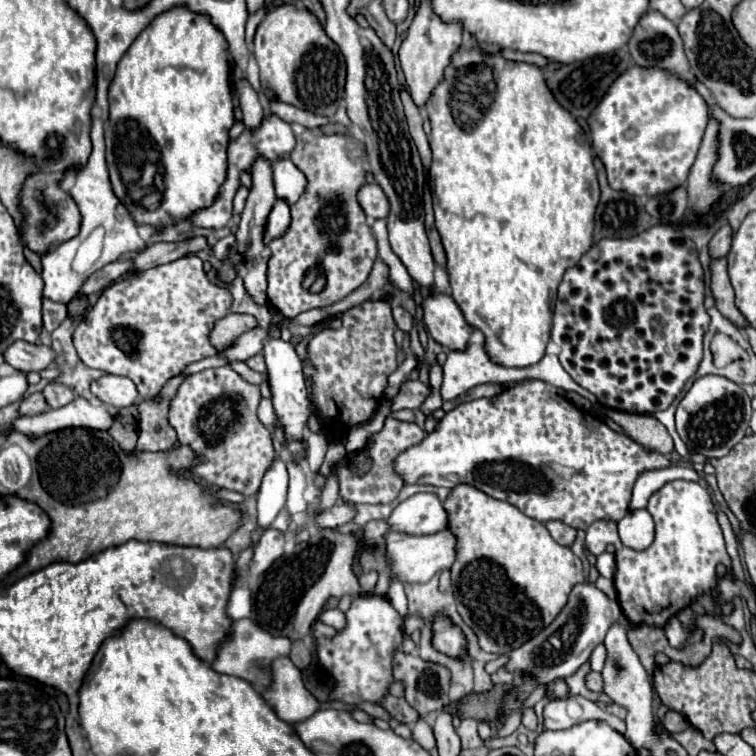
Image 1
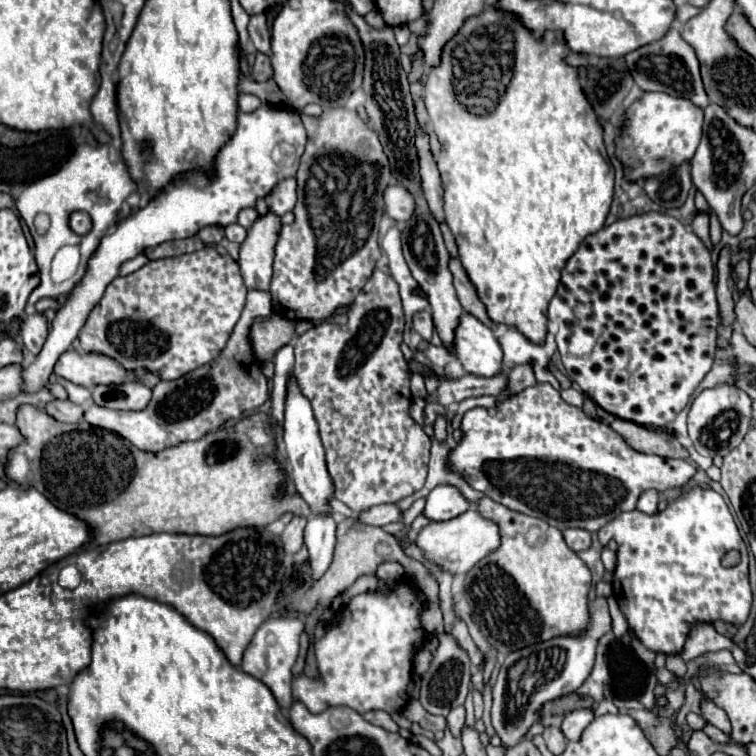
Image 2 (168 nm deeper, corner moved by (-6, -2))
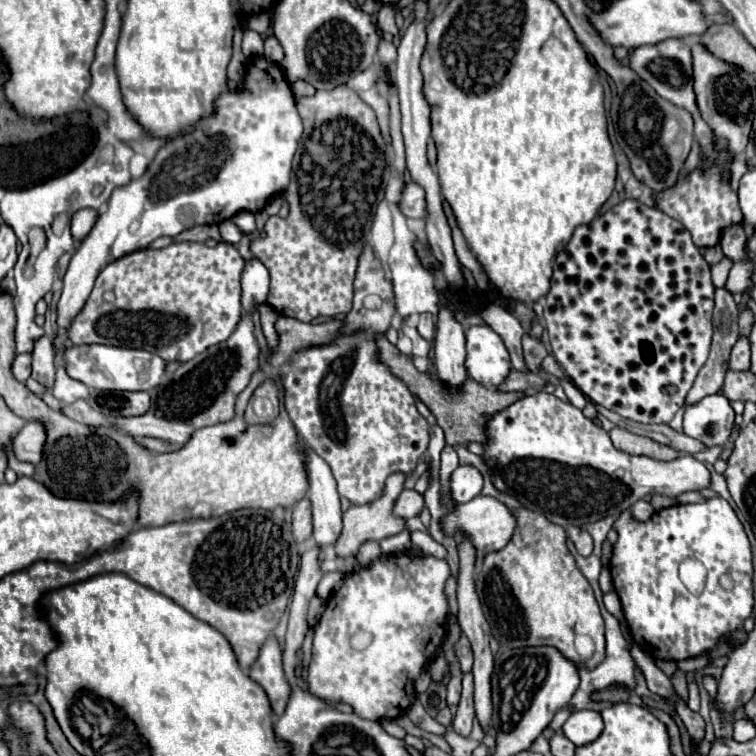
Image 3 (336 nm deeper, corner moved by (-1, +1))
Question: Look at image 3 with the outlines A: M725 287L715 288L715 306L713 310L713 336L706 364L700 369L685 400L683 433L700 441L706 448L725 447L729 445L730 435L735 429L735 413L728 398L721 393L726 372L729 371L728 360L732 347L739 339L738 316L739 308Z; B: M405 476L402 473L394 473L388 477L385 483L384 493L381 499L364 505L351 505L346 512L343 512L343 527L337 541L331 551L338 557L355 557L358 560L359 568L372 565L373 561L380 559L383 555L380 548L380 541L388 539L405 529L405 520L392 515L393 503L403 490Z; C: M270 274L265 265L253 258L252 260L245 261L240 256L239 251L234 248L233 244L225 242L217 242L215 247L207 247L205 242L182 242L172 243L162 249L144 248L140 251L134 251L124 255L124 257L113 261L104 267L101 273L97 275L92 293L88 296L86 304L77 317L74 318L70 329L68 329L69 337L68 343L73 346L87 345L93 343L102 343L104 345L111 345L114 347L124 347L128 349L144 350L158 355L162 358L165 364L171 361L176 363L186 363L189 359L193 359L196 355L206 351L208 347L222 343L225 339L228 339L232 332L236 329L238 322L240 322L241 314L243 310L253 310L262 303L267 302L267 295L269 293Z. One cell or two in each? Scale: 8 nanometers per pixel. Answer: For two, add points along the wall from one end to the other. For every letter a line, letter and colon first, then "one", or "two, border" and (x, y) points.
A: two, border (720, 392), (706, 394), (700, 400), (685, 406)
B: two, border (379, 544), (375, 540), (367, 540), (357, 550), (355, 556)
C: two, border (245, 261), (240, 273), (240, 303), (243, 309)

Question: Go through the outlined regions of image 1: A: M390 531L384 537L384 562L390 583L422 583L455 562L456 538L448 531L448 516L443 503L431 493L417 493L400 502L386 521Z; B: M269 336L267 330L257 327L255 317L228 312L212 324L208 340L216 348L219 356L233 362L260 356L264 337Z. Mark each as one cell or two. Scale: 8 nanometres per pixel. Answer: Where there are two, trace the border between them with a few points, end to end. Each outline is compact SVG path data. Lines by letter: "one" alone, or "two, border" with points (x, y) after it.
A: two, border (447, 529), (445, 528), (429, 535), (409, 535), (399, 531), (390, 531)
B: two, border (256, 327), (244, 331), (231, 343), (218, 351)

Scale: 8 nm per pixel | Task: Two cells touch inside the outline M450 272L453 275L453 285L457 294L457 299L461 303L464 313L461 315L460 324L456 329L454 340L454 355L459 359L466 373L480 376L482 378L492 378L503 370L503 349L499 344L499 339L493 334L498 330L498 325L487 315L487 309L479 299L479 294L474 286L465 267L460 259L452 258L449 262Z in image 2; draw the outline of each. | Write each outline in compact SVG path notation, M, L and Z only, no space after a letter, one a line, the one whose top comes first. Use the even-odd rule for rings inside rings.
M450 259L449 268L454 278L453 285L457 299L459 299L464 313L471 314L471 316L477 318L478 321L489 326L491 330L498 330L499 326L487 315L486 306L484 302L479 299L477 289L473 282L471 282L471 279L469 279L469 275L465 267L462 266L460 259Z
M463 313L456 329L454 355L459 359L466 373L492 378L503 370L503 349L499 339L489 326Z

